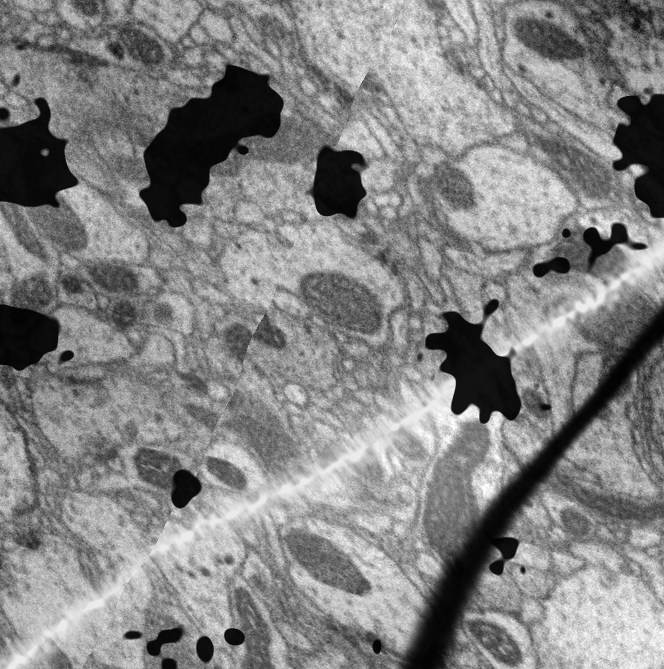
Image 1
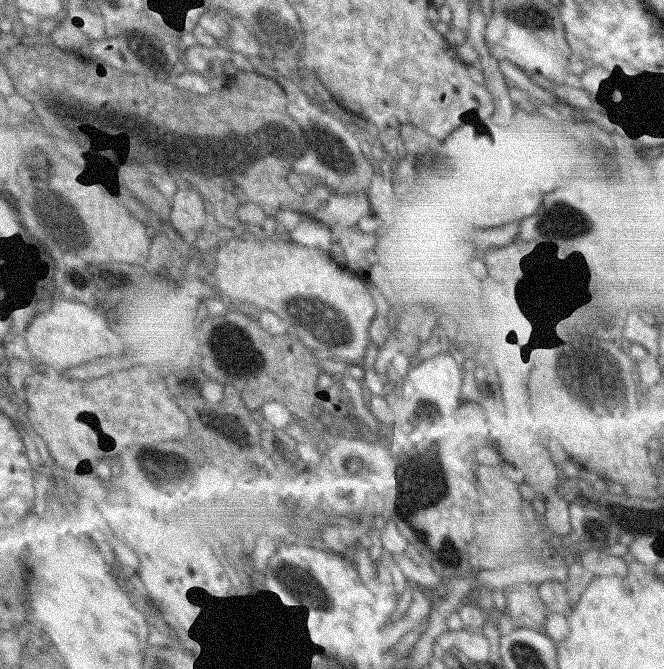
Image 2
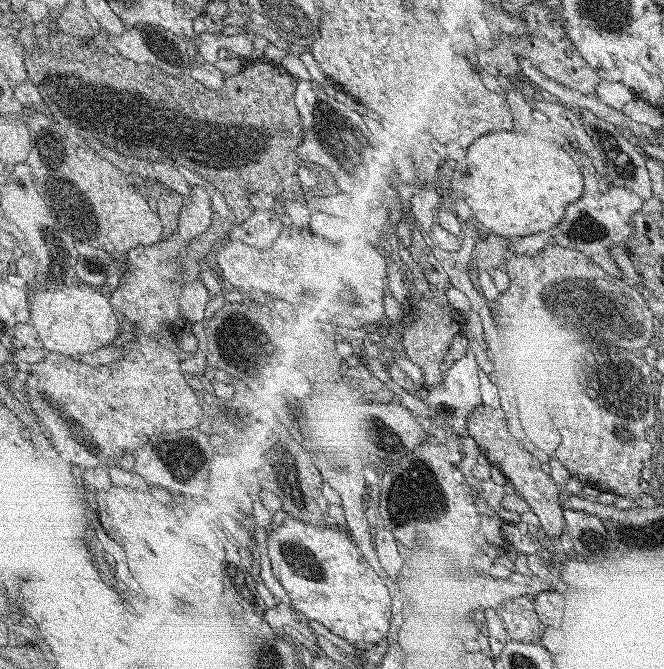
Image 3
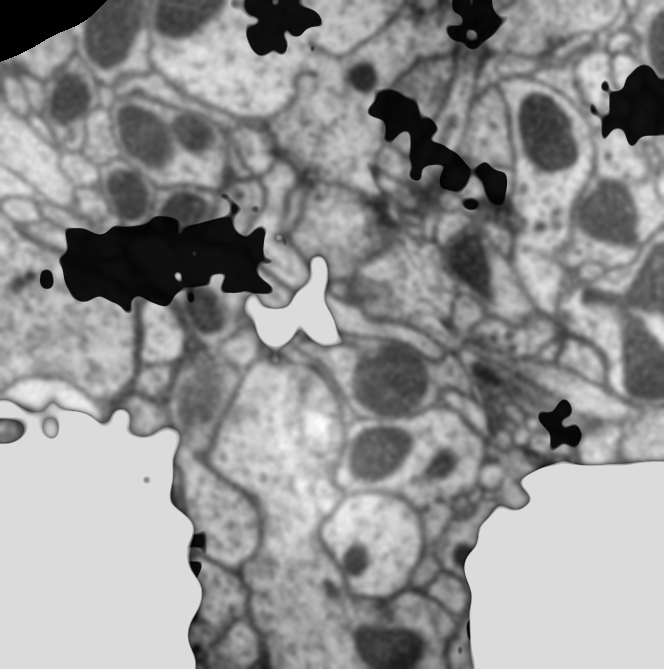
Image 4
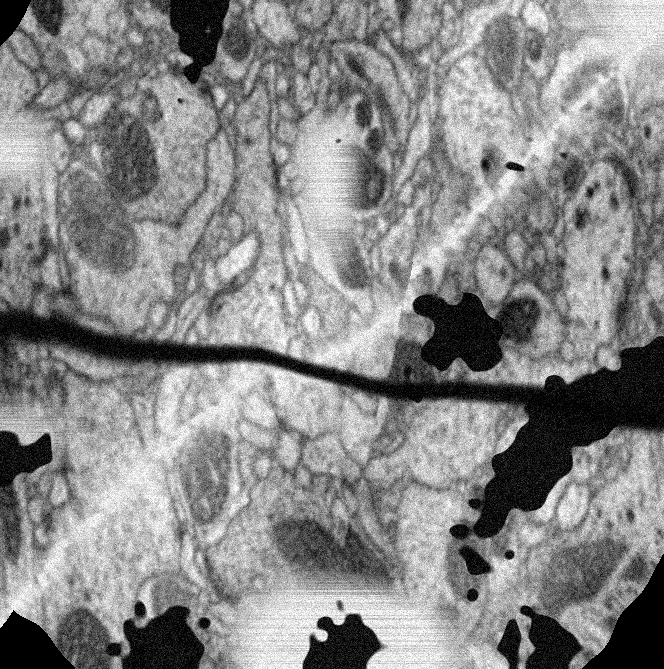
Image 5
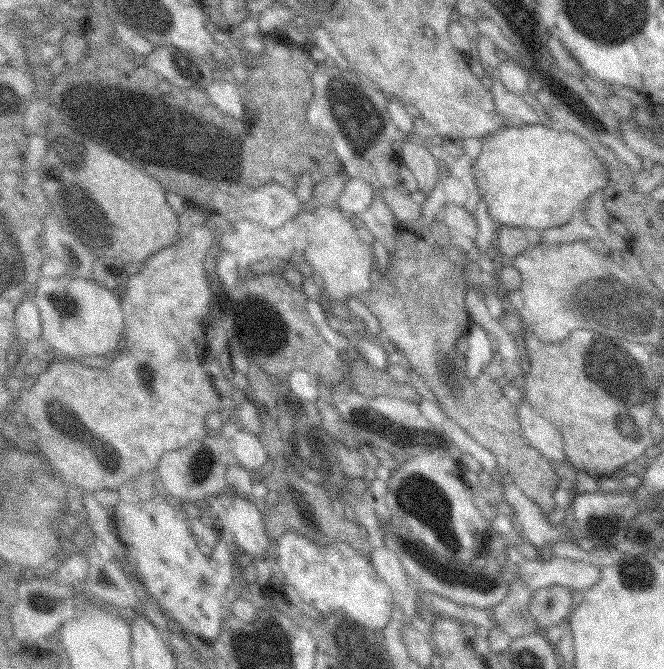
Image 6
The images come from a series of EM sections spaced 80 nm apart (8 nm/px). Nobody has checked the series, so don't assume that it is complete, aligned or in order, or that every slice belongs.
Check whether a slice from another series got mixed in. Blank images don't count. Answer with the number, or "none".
4

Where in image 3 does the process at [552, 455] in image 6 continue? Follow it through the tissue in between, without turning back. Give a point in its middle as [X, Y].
[559, 296]

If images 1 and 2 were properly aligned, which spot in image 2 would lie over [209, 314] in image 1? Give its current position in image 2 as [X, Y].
[203, 311]

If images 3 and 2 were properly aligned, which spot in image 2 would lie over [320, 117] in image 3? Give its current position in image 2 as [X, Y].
[313, 129]

